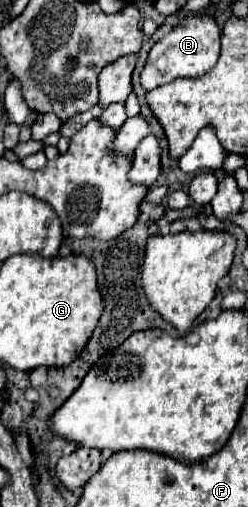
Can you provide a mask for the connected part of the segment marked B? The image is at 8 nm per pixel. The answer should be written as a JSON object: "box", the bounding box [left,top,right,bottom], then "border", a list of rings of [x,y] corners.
{"box":[141,17,221,91],"border":[[[187,17],[177,27],[173,27],[163,39],[159,39],[147,59],[147,65],[141,71],[141,85],[145,91],[151,91],[159,85],[165,85],[179,77],[199,77],[215,67],[219,57],[219,37],[221,29],[213,17]]]}

